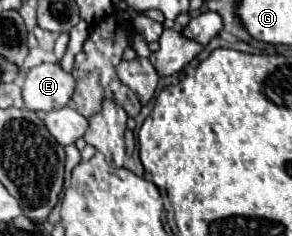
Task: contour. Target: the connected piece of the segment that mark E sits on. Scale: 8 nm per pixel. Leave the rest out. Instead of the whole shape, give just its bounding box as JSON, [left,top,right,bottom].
[23,63,75,111]

